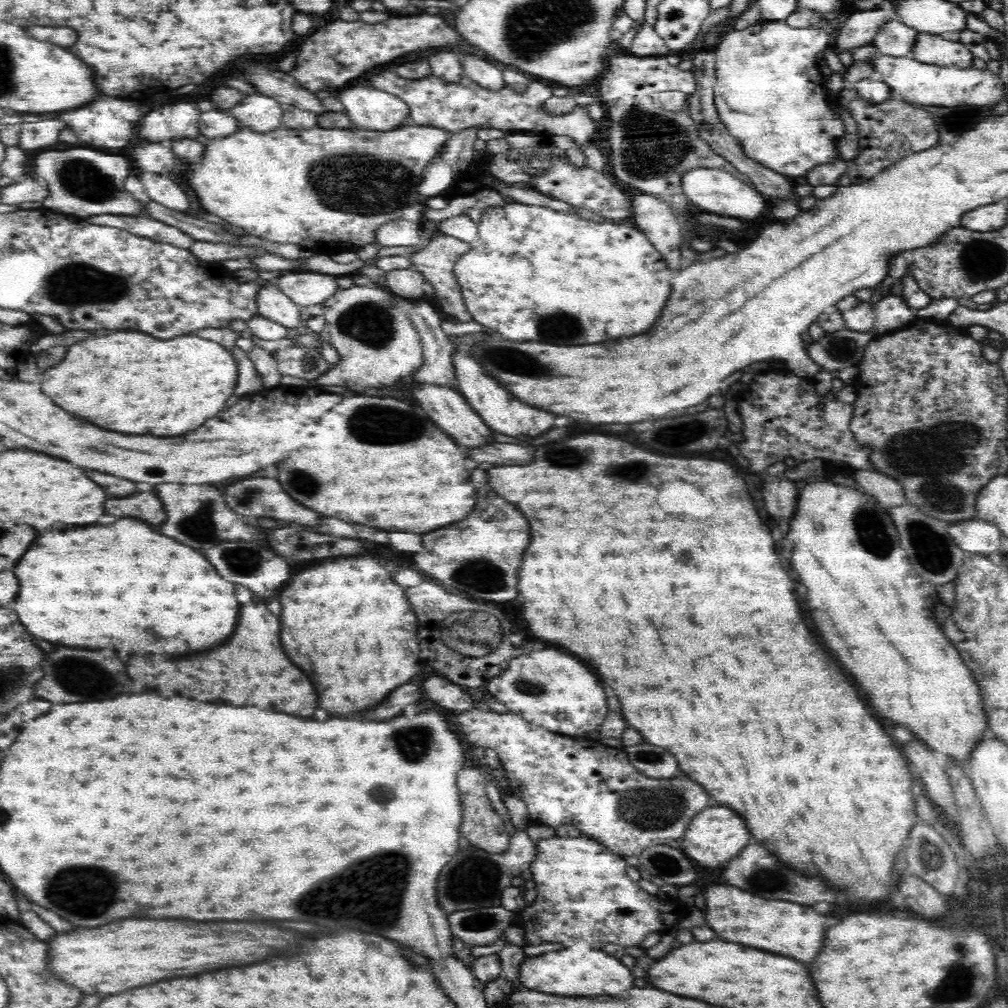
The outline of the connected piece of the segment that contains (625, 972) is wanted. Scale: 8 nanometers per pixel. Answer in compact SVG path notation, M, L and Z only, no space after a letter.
M558 950L540 956L526 957L520 965L520 984L530 990L564 996L592 996L592 994L618 994L634 986L630 970L606 952L600 950Z

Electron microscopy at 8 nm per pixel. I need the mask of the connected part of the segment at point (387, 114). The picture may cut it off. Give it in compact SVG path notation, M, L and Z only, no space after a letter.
M360 85L350 86L338 91L340 96L336 97L344 105L345 112L354 126L364 130L388 132L388 130L394 130L394 128L405 125L406 118L410 116L410 107L403 100L400 100L400 97L388 94L379 88L366 88L366 86Z

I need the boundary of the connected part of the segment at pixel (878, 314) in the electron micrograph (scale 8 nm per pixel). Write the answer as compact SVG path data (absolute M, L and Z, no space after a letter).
M889 294L883 297L873 306L875 314L874 332L878 335L886 335L906 328L916 317L915 310L901 297Z

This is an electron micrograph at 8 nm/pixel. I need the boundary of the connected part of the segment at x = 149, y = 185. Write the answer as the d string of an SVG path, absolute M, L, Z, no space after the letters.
M140 174L140 182L152 201L179 211L188 210L190 206L188 194L172 178L158 174L144 174L144 176Z

